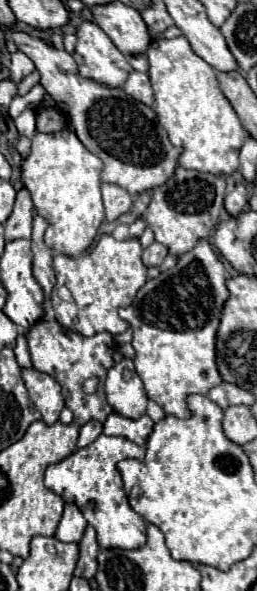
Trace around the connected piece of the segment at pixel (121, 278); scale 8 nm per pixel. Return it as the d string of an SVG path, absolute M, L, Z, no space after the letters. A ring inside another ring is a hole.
M103 234L101 240L93 250L81 256L55 256L53 258L53 270L57 274L57 284L51 294L51 302L55 308L55 318L61 326L65 326L71 332L79 332L83 336L93 336L99 332L111 332L111 334L123 334L129 324L119 318L117 310L131 306L137 290L147 280L147 268L141 262L143 248L139 240L115 240L109 234ZM65 286L71 292L73 302L63 302L57 296L57 290Z

